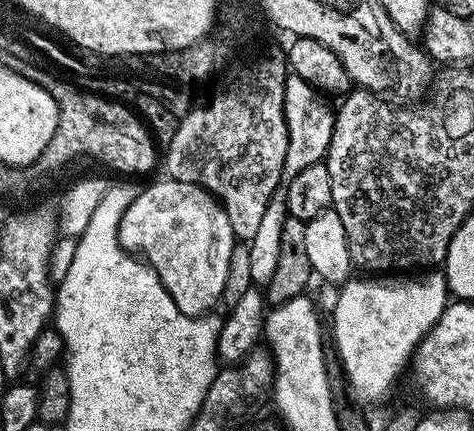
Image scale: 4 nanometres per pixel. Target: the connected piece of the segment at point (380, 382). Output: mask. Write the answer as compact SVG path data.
M443 273L393 278L393 282L343 283L332 310L330 338L336 341L334 354L343 366L347 393L356 404L387 400L392 385L403 370L405 373L416 345L434 328L450 301L448 280Z

